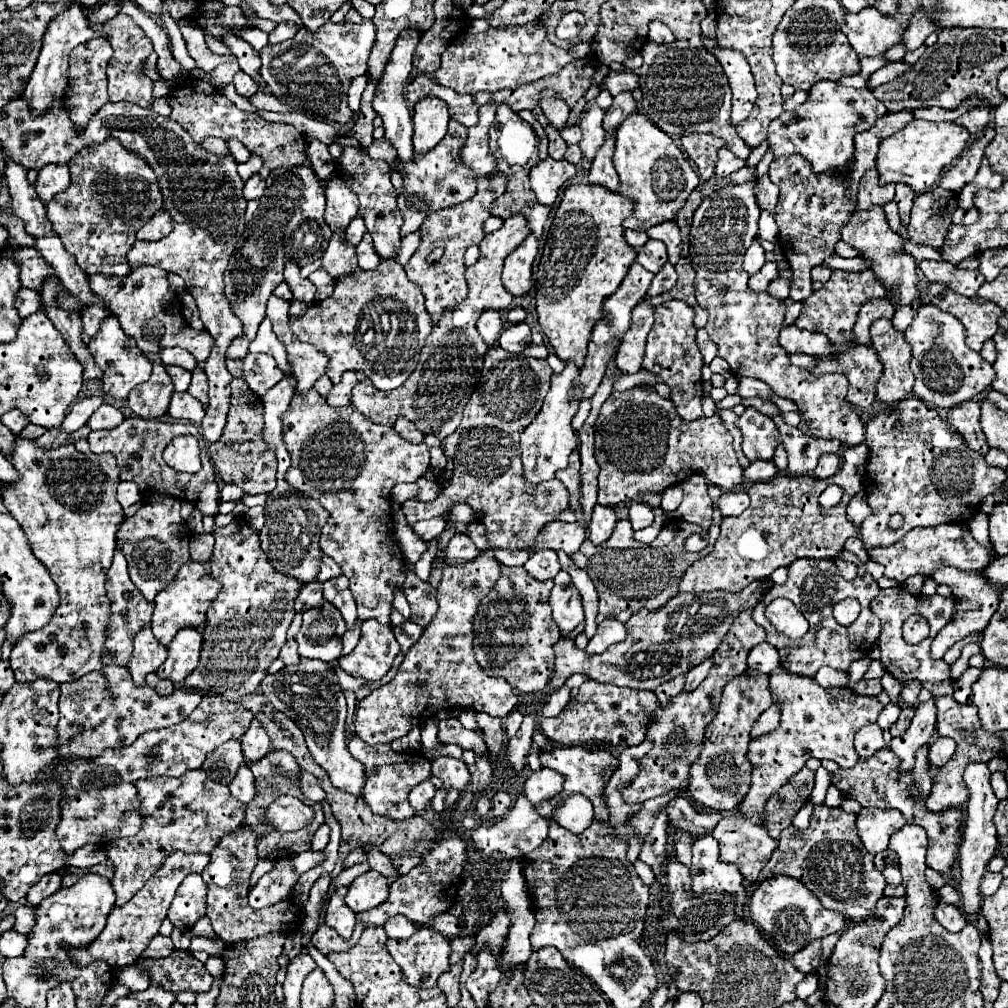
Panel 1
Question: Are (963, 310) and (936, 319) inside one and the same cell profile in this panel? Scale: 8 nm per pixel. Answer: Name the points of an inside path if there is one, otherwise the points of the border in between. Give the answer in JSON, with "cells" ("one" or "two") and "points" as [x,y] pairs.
{"cells":"two","points":[[931,303],[942,310],[942,312],[947,312],[958,318],[967,330],[966,344],[972,350],[980,351]]}

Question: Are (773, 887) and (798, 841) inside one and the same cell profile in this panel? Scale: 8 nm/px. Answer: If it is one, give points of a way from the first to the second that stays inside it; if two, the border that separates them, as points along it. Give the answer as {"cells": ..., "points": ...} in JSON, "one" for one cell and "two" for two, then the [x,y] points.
{"cells":"two","points":[[749,892],[754,891],[768,878],[781,875],[791,876],[806,886],[820,900],[824,908],[839,912],[842,916],[845,916],[846,920]]}

